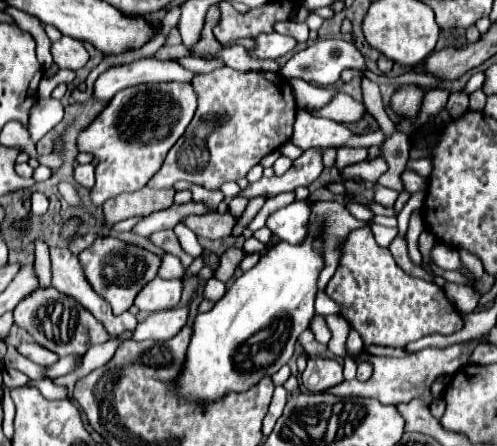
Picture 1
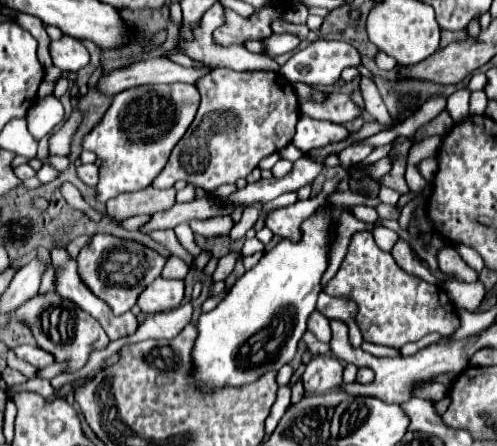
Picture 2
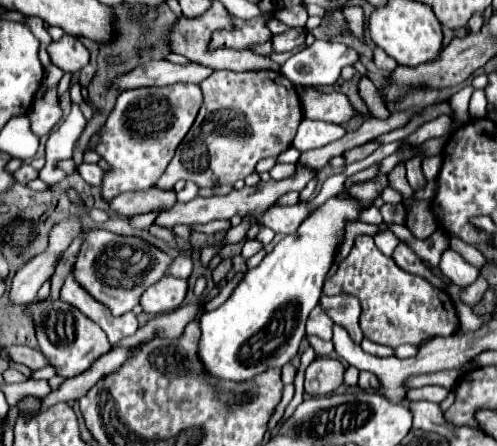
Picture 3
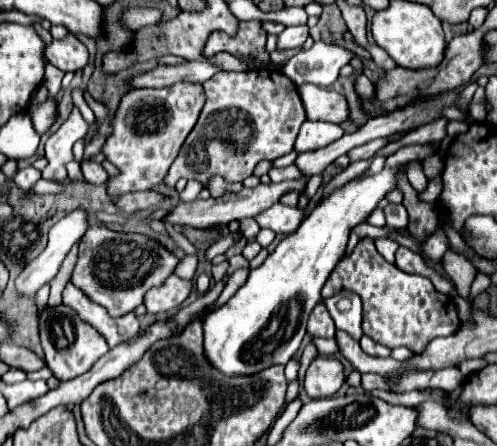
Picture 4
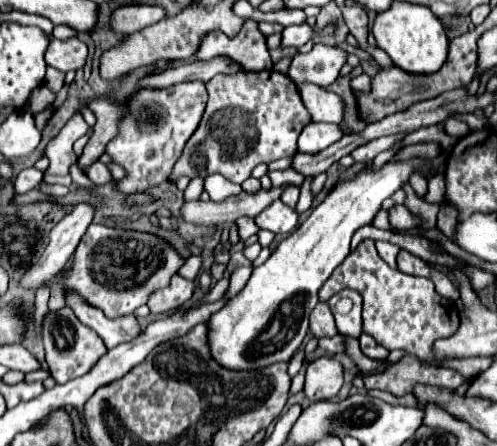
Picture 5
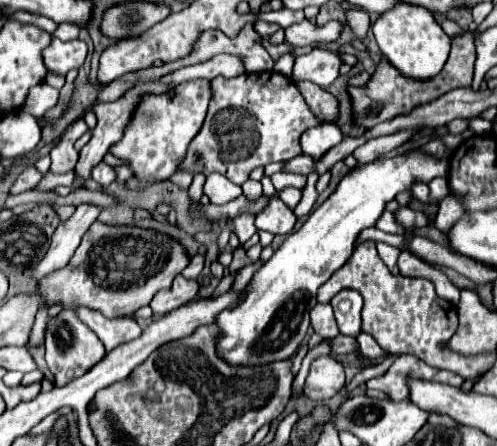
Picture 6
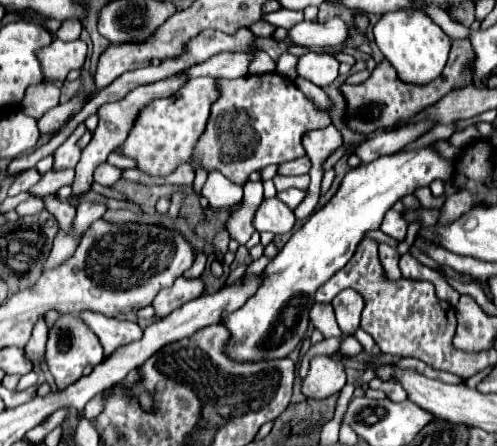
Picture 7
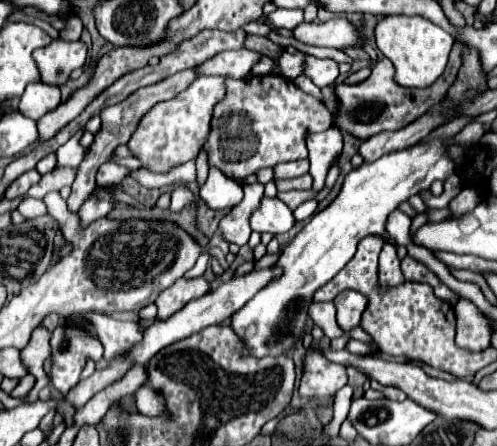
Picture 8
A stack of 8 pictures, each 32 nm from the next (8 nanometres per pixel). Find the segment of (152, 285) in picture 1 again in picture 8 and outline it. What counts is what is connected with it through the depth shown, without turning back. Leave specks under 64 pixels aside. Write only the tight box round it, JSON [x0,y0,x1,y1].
[154,278,208,320]

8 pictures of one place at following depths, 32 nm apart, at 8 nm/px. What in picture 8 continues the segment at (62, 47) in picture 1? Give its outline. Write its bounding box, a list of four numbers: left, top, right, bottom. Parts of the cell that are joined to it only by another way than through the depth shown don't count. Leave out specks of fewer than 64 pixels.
[34,40,86,86]

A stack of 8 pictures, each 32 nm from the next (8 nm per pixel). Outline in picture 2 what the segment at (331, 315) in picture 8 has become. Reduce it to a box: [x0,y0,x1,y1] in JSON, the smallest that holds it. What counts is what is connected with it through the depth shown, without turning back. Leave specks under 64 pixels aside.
[308,312,330,342]

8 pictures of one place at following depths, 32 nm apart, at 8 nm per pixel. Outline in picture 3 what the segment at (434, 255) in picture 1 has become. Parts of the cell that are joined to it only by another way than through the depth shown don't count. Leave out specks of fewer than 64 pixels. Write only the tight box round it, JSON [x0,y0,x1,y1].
[440,248,478,286]

